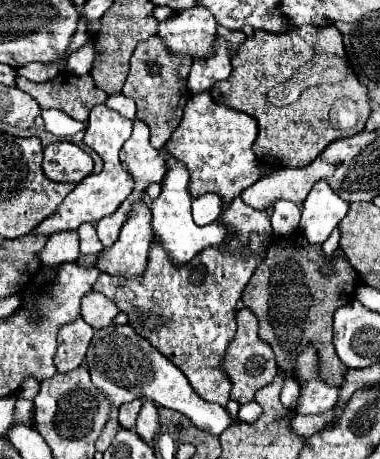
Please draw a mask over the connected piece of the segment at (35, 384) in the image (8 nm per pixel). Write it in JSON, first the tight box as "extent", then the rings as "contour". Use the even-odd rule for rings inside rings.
{"extent":[18,378,39,400],"contour":[[[27,378],[23,384],[21,384],[21,390],[18,392],[18,397],[27,398],[27,400],[33,400],[33,396],[39,392],[39,380],[35,378]]]}

